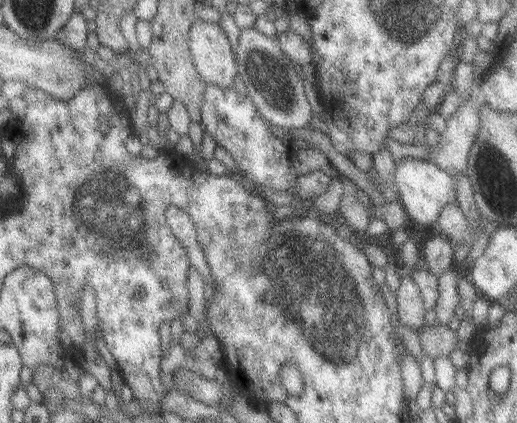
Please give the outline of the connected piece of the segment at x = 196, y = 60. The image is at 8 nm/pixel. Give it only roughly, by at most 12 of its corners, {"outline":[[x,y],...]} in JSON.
{"outline":[[194,20],[188,51],[197,76],[224,89],[238,76],[219,24]]}

